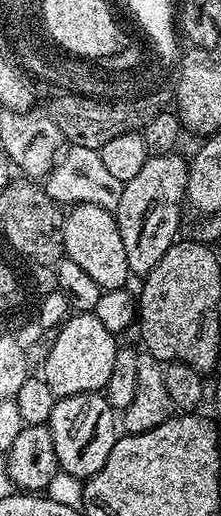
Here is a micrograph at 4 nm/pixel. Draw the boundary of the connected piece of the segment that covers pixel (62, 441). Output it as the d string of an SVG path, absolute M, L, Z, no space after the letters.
M95 391L60 396L51 409L47 426L51 441L55 443L58 468L82 481L90 479L107 465L107 457L119 437L118 412L113 410L104 394Z

